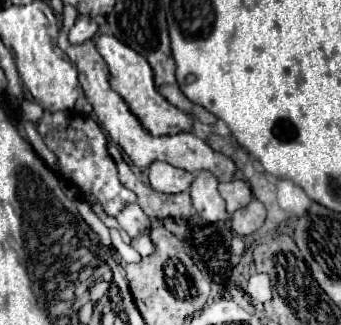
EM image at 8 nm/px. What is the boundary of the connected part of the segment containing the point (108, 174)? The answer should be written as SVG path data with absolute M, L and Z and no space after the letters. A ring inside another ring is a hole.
M43 112L37 130L47 148L57 156L59 176L73 184L89 206L97 202L107 216L117 216L127 204L137 200L137 196L119 182L117 166L107 152L107 138L93 118L77 116L73 112Z

